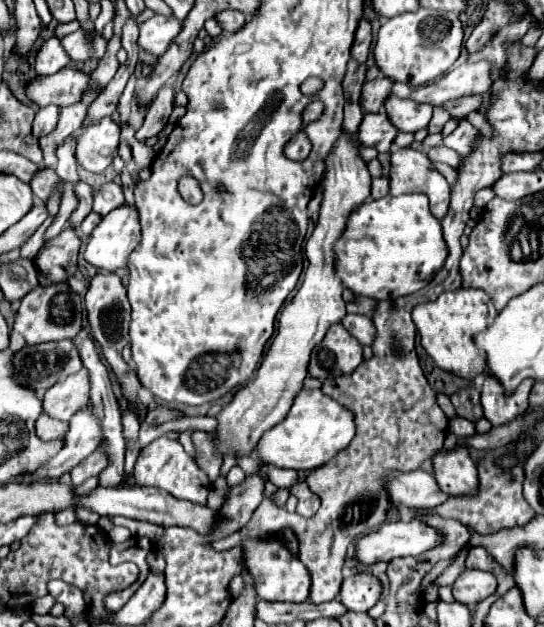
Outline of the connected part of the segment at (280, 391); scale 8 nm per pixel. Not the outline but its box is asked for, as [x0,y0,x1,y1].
[213,132,371,458]

